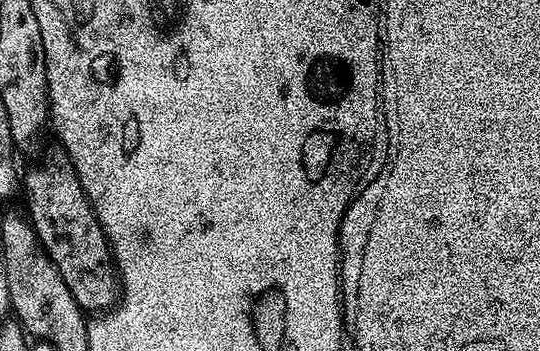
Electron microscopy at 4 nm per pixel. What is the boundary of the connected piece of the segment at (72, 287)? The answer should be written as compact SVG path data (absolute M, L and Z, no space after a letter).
M59 153L49 163L36 167L22 179L22 195L28 198L26 214L44 246L44 252L58 269L66 289L86 313L104 313L116 306L121 294L120 277L112 249L102 225L82 189L67 154Z

